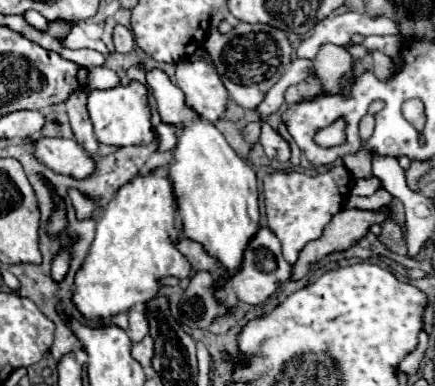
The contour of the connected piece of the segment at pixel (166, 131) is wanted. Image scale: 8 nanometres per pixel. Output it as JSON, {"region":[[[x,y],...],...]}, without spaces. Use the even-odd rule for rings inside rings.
{"region":[[[159,121],[157,123],[157,127],[161,125],[161,131],[157,131],[159,133],[159,151],[167,151],[167,147],[171,147],[171,145],[175,145],[177,143],[177,137],[175,137],[175,127],[173,125],[163,125],[163,121]]]}

